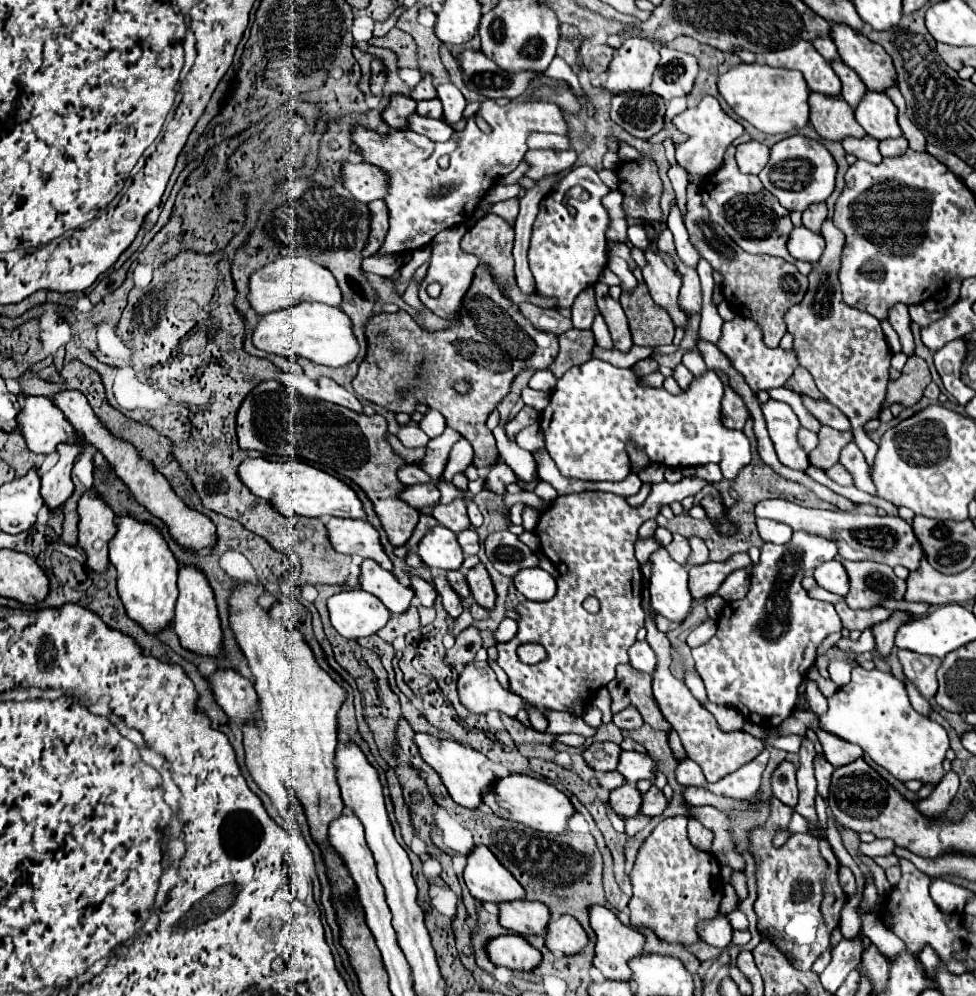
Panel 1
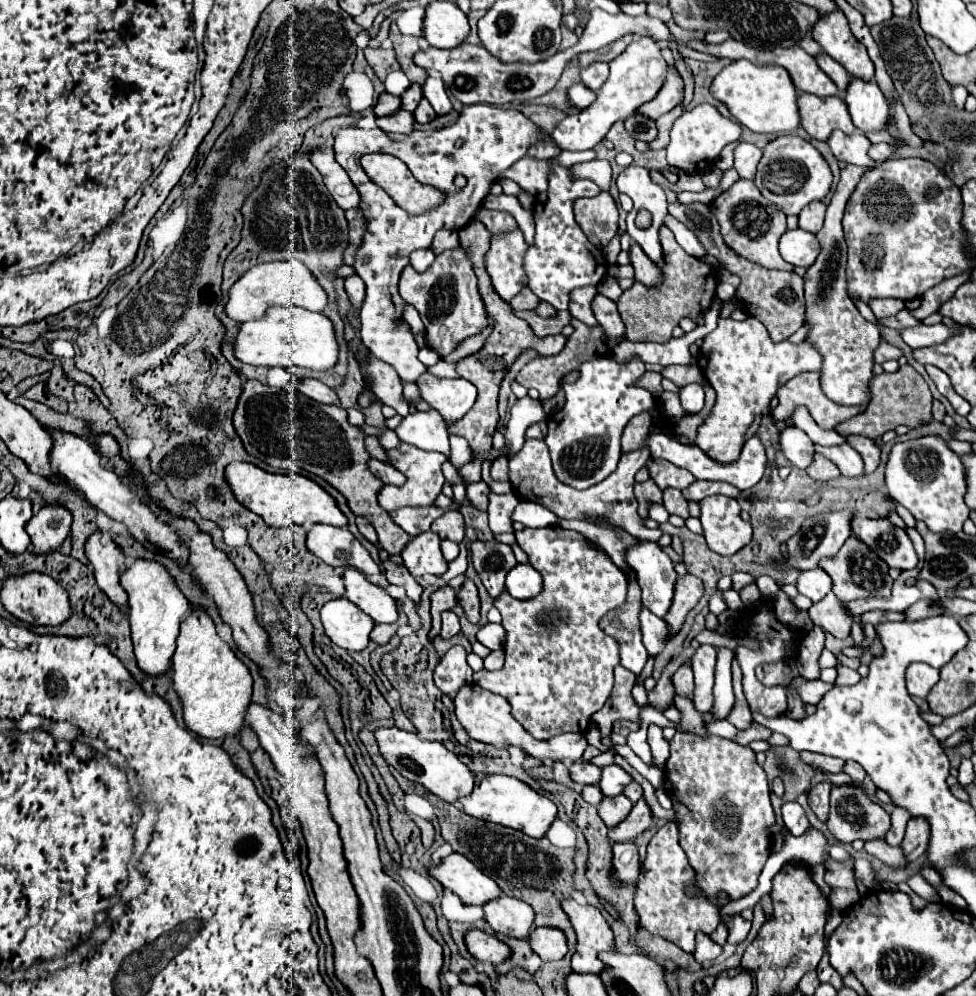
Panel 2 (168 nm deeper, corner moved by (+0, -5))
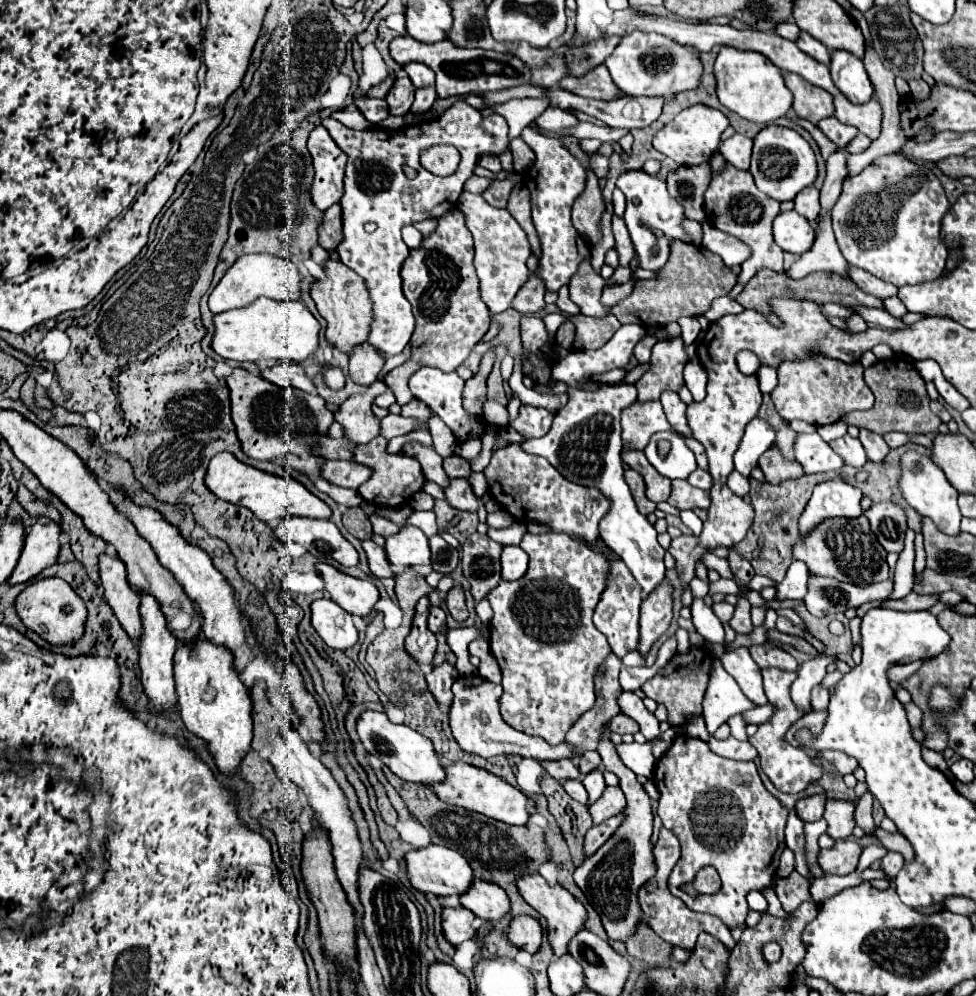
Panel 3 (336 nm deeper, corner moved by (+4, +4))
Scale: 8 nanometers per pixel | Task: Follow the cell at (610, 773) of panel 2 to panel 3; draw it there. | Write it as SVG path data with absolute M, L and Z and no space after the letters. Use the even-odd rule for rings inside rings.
M600 767L594 769L594 771L590 771L588 775L584 775L582 783L584 783L584 787L586 787L588 795L590 795L590 803L594 803L594 801L602 795L602 791L606 789L604 775L602 775L602 769L600 769Z

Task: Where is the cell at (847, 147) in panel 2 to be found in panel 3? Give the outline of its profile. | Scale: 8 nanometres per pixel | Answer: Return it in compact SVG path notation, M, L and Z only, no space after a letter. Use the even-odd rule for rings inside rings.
M826 117L818 123L818 127L822 129L822 133L838 147L838 149L846 149L846 145L858 135L858 129L852 125L844 125L840 123L836 117Z

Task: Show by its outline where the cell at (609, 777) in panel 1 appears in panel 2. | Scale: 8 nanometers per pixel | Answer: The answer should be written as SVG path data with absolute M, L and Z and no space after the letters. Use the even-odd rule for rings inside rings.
M584 786L580 794L582 794L584 800L586 800L588 804L592 804L592 806L598 806L600 800L602 800L602 794L600 794L600 788L598 788L598 786Z

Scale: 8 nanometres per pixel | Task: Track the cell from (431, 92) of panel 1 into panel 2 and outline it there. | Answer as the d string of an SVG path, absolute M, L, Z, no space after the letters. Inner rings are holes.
M412 84L402 96L400 96L400 100L402 100L402 106L400 108L404 108L406 112L414 112L416 110L416 106L418 106L418 102L422 100L422 88L420 88L420 84Z

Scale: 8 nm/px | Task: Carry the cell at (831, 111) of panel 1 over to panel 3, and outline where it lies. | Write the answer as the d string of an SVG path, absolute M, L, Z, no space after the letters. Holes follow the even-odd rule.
M794 73L784 75L784 79L786 79L786 87L794 95L792 107L800 119L806 119L816 125L820 119L834 115L834 111L836 111L834 97L828 91L810 85L800 75L794 75Z

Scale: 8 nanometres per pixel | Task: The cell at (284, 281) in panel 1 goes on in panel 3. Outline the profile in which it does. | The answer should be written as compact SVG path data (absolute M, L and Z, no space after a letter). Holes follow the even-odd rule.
M270 253L242 255L226 271L222 281L210 293L208 307L212 313L224 313L230 309L250 305L252 301L256 301L262 295L270 297L270 299L280 299L280 301L298 301L300 299L300 281L302 281L302 277L300 277L298 269L290 261L286 261L278 255L270 255Z

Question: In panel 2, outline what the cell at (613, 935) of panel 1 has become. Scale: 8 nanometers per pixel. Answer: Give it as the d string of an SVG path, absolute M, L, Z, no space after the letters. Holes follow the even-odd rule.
M560 900L564 914L568 916L574 932L578 934L578 946L572 956L574 972L602 972L602 962L598 960L598 952L614 950L614 936L598 908L590 904L578 904L576 900Z

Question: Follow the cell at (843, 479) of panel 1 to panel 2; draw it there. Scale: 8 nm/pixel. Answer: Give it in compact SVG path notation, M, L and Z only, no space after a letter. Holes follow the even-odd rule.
M848 436L848 444L860 452L860 456L866 464L865 475L874 472L878 468L878 464L880 464L880 446L872 438Z

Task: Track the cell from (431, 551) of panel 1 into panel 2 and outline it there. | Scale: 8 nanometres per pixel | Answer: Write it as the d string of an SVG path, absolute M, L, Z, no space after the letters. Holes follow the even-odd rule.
M430 530L412 538L400 556L414 578L424 574L442 576L448 570L448 564L440 552L440 536Z

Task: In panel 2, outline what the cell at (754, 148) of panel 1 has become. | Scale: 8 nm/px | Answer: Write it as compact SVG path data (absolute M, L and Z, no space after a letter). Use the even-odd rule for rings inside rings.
M740 142L734 150L734 168L740 174L740 178L754 178L760 158L762 158L760 148L748 142Z

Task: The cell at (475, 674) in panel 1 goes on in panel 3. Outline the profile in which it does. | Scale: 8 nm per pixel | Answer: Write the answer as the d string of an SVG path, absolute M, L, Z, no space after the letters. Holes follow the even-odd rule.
M470 675L470 677L460 677L452 685L454 701L450 707L450 729L458 745L474 755L480 757L494 757L494 755L520 755L520 757L534 757L538 761L548 761L548 759L564 759L564 757L574 757L574 747L566 741L558 745L550 745L548 741L540 737L532 737L526 733L516 731L508 723L504 723L500 715L500 697L502 697L502 685L494 685L480 675Z

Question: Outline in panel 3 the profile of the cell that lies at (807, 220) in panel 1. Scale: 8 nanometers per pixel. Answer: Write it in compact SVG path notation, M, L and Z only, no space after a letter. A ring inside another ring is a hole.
M808 187L808 189L800 191L800 195L794 199L794 211L800 213L802 217L806 217L810 223L814 223L814 219L818 217L818 211L820 211L818 189Z

